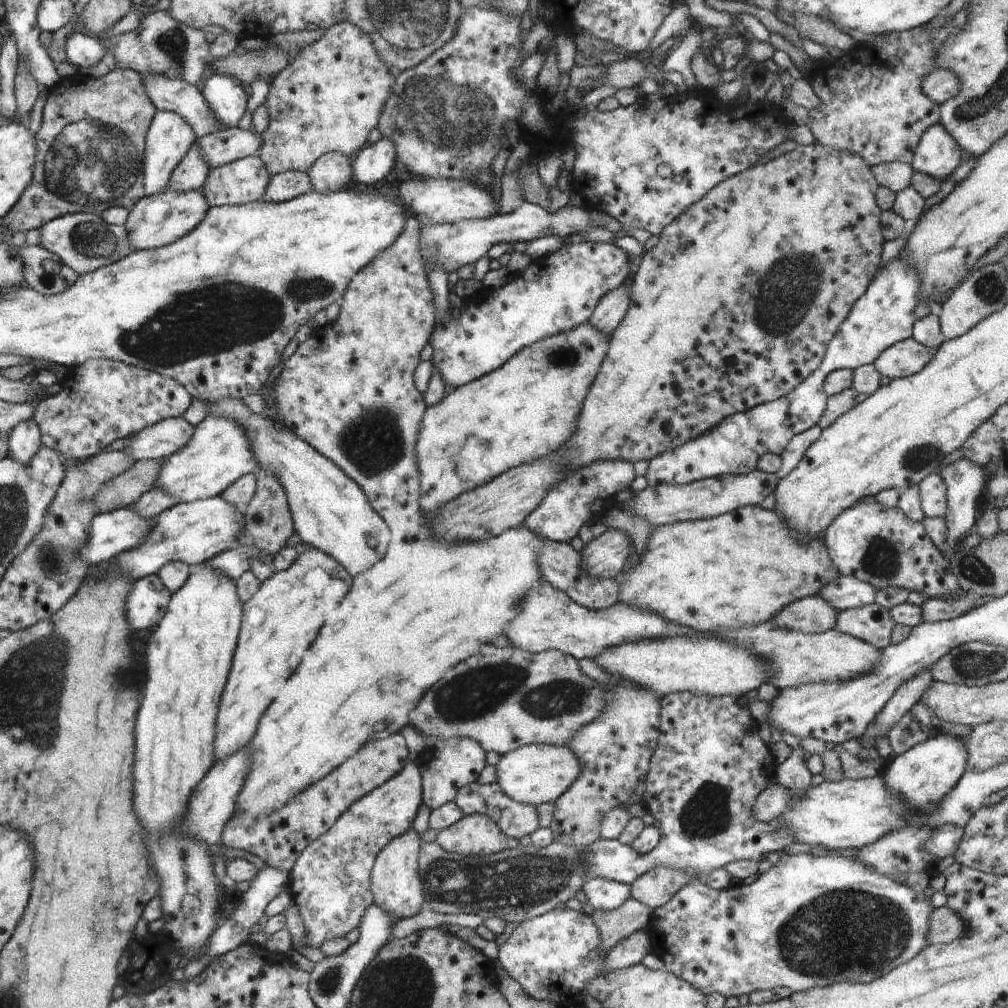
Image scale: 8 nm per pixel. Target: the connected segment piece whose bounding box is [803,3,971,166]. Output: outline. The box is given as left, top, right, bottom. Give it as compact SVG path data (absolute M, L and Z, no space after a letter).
M969 3L940 28L934 29L930 25L917 26L907 31L882 35L872 41L854 41L852 48L844 51L840 57L829 57L815 62L803 76L811 84L820 101L819 107L809 110L810 121L807 124L815 142L860 155L870 166L892 161L911 164L922 134L940 120L940 105L932 102L923 93L921 84L926 75L939 68L939 48L945 43L947 36L958 33L970 18Z

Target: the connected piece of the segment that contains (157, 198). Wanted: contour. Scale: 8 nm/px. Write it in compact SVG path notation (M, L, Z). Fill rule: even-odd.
M164 190L146 195L133 206L132 210L129 210L124 224L129 233L130 246L137 251L172 245L201 224L205 214L209 212L209 207L201 190L188 193Z

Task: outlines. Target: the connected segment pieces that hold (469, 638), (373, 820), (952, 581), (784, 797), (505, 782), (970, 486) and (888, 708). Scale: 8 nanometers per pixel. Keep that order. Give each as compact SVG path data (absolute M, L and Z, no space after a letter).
M411 213L407 214L404 232L400 234L394 244L387 249L381 250L376 258L366 265L360 272L353 277L352 283L348 285L347 292L344 294L343 301L340 303L340 315L334 322L328 322L321 328L314 330L310 338L300 343L294 354L283 362L283 366L276 373L276 378L272 380L272 391L275 396L275 407L281 419L281 424L298 438L305 439L307 443L314 446L326 458L333 460L351 479L358 482L358 486L364 486L366 494L370 494L370 502L374 502L374 510L386 518L392 537L389 540L388 552L385 553L384 560L378 561L367 571L361 572L354 577L354 590L350 590L350 598L334 610L334 616L330 616L330 626L326 626L324 634L318 634L318 642L310 648L310 654L306 654L306 662L302 662L302 670L286 682L286 690L282 690L282 698L274 702L274 706L269 706L267 714L261 718L257 726L257 734L249 742L249 764L248 777L246 784L237 798L237 809L242 809L247 815L260 817L269 815L276 809L282 809L286 804L293 800L297 795L302 794L306 788L321 781L337 769L344 761L353 757L358 750L364 748L370 741L388 738L394 733L400 732L409 724L408 714L416 704L421 702L424 692L438 682L442 672L450 668L452 664L466 660L470 654L476 652L480 644L486 644L494 640L496 636L504 635L505 624L513 617L513 612L519 607L521 598L529 593L530 589L537 587L537 582L542 579L540 569L537 565L539 548L541 541L528 527L522 526L508 529L495 537L488 537L486 540L478 542L461 542L447 544L445 541L438 541L429 530L429 523L419 506L421 489L421 472L419 471L419 458L417 457L417 438L422 429L422 422L428 405L425 402L424 394L414 386L414 370L421 364L420 350L426 346L428 338L434 326L434 294L430 292L428 271L426 262L423 260L421 248L421 222Z
M408 760L400 773L374 789L372 793L362 797L356 804L350 805L350 810L345 810L346 818L342 818L342 822L338 822L334 830L328 829L322 834L322 838L318 837L314 841L314 846L310 846L306 854L302 854L302 862L298 862L298 866L293 866L289 870L291 874L289 892L299 908L306 932L303 945L292 944L292 950L298 951L316 964L327 957L322 950L324 942L345 937L350 930L354 930L361 924L363 915L375 904L371 889L371 870L374 861L393 838L415 827L416 814L422 804L422 797L423 784L420 784L420 770L416 762Z
M860 501L830 523L823 536L823 544L840 575L857 578L871 584L876 590L898 587L908 592L921 592L928 599L954 597L961 592L960 585L952 574L949 558L944 556L941 550L931 542L924 525L920 521L908 518L900 507L886 509L876 501Z
M778 782L768 786L756 796L751 811L755 819L769 823L789 809L791 792Z
M522 745L501 756L497 762L497 783L510 798L519 803L537 807L542 803L555 801L581 773L581 762L568 746Z
M962 458L947 464L945 467L940 467L938 474L945 482L947 492L947 511L944 518L947 526L947 543L951 549L957 548L960 541L965 538L966 532L977 521L976 500L978 500L984 485L987 484L987 470Z
M930 668L921 670L917 675L904 681L889 698L885 707L875 716L860 740L872 745L876 737L886 735L889 728L897 720L900 720L902 715L912 708L913 704L921 700L921 696L932 681L933 676Z

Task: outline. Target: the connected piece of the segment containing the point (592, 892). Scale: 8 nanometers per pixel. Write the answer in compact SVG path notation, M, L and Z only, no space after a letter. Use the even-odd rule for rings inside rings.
M602 877L586 879L581 890L588 898L589 911L611 911L624 904L631 896L631 885L611 881Z

